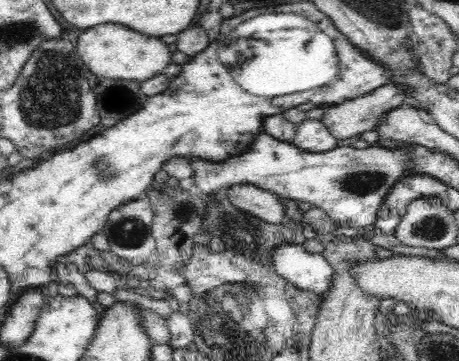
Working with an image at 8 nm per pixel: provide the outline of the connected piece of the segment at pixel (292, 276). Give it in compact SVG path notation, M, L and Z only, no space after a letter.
M280 243L270 251L273 271L300 289L326 296L333 269L320 253L310 253L302 243Z

